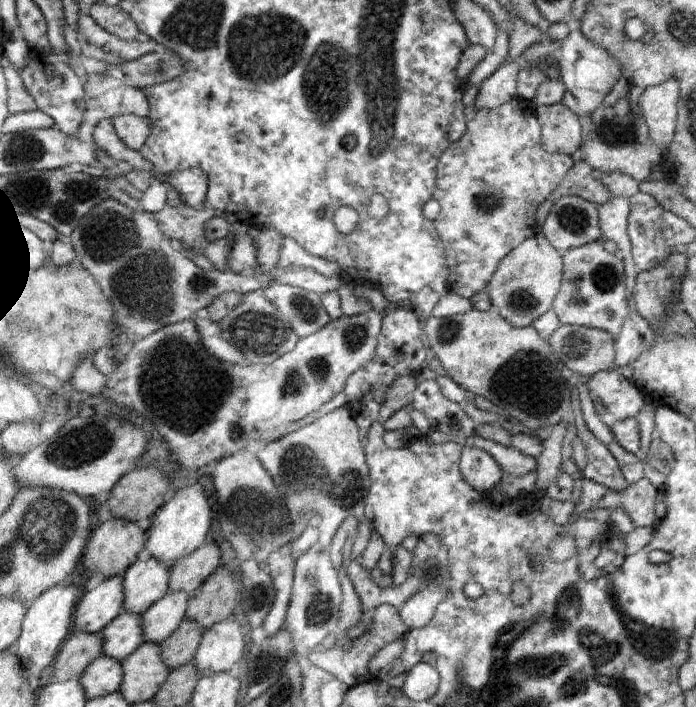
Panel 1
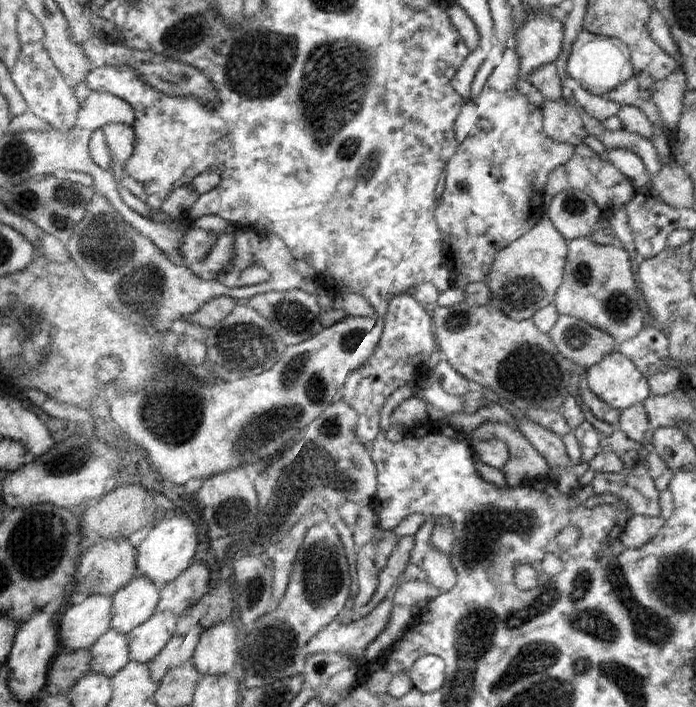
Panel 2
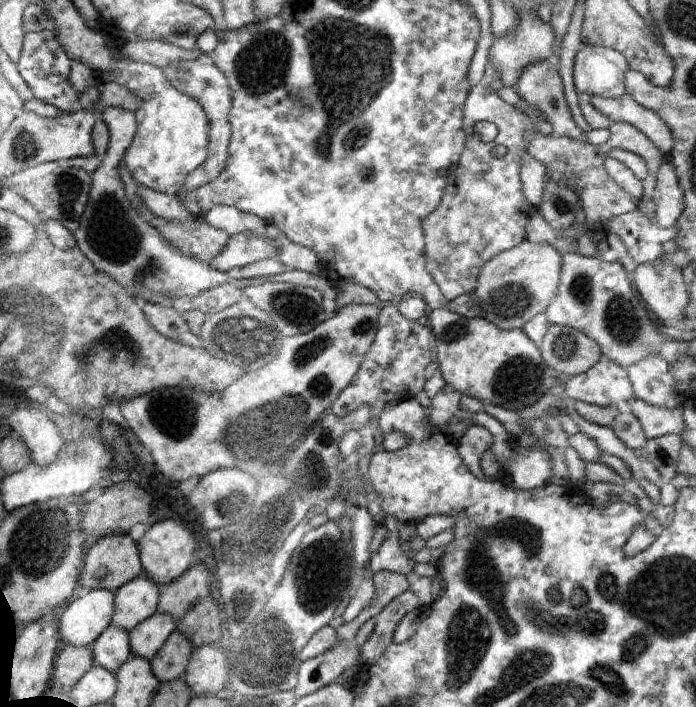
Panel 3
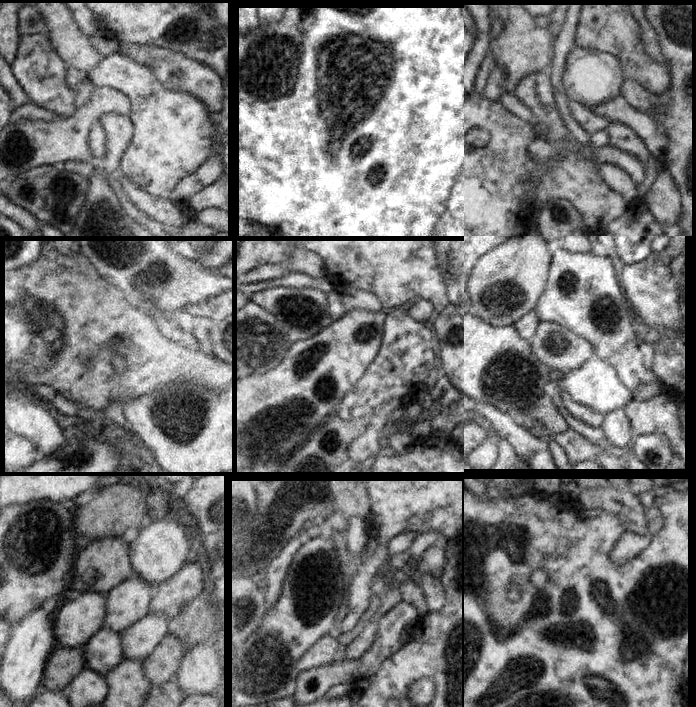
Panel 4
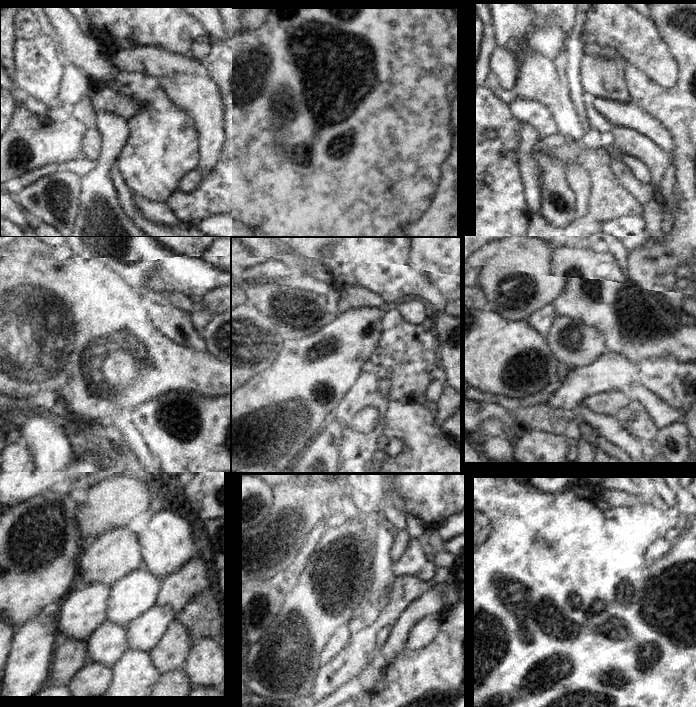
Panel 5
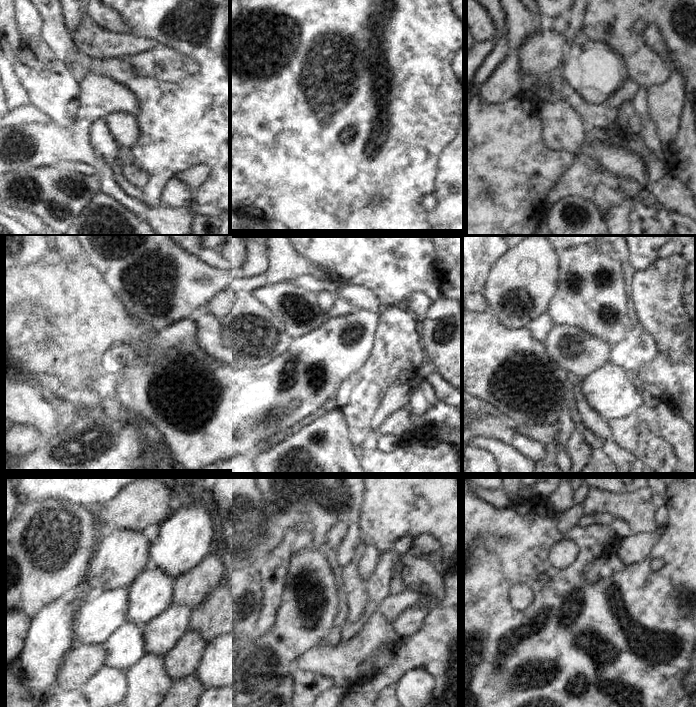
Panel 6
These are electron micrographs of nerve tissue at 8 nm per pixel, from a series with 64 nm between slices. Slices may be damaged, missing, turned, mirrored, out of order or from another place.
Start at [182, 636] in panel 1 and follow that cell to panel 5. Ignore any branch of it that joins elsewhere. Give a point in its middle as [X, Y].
[172, 654]

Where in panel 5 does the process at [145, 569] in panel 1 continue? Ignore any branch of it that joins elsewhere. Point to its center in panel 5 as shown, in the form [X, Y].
[132, 596]

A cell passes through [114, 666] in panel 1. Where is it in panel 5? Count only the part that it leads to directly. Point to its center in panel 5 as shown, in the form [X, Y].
[95, 680]

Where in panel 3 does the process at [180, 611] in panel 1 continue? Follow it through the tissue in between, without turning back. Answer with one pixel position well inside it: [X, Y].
[147, 639]

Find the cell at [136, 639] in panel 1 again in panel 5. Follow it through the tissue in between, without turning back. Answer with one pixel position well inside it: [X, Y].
[111, 642]

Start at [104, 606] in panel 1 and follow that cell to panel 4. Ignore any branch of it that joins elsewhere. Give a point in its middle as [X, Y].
[79, 620]

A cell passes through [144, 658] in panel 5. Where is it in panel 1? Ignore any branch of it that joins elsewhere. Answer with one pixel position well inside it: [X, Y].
[144, 674]

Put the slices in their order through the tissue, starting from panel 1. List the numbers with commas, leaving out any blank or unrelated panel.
1, 6, 2, 4, 3, 5

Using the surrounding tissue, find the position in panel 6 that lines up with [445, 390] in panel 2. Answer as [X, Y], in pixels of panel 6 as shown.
[435, 400]

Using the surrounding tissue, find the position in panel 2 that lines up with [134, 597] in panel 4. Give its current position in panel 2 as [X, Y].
[138, 602]

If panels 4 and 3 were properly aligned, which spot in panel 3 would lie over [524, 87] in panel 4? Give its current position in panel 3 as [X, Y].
[529, 83]

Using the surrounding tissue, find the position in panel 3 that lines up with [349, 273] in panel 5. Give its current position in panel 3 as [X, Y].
[345, 270]

